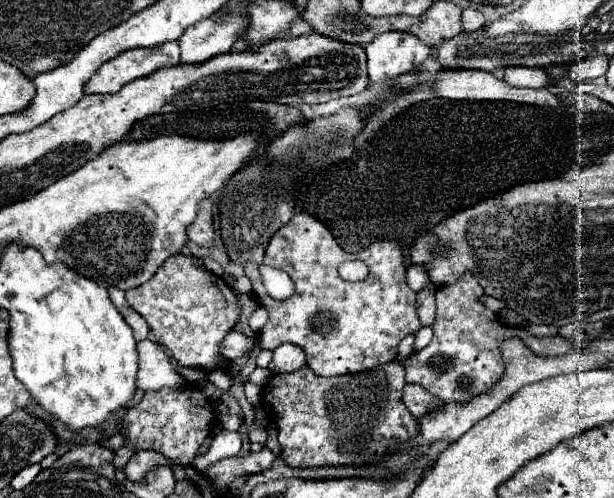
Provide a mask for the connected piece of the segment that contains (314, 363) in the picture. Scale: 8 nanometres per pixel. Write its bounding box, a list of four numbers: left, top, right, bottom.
[244,213,422,377]

